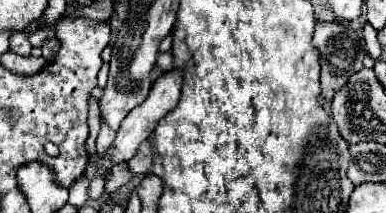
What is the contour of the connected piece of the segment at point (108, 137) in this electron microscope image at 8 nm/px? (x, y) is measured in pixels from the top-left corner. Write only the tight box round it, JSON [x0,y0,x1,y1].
[97,123,115,155]

